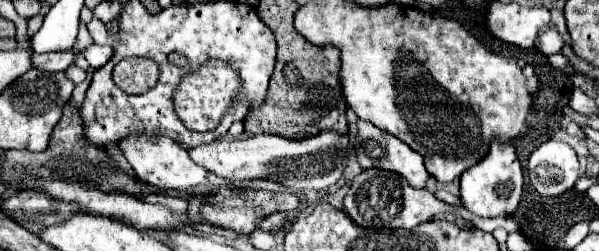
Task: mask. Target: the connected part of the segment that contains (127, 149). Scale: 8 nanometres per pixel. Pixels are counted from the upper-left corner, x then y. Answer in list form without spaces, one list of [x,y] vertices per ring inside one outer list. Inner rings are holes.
[[[127,136],[125,140],[119,142],[121,152],[133,166],[137,178],[143,184],[155,186],[157,190],[177,190],[177,192],[187,192],[191,194],[195,188],[207,184],[209,172],[195,164],[187,150],[179,148],[177,142],[165,138],[165,136]]]

